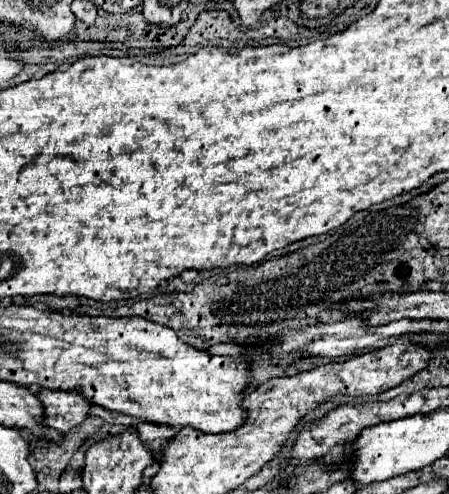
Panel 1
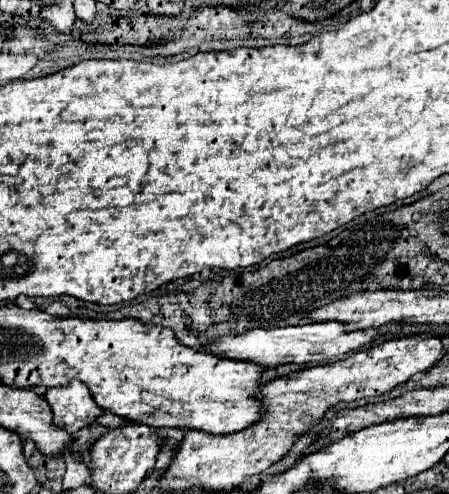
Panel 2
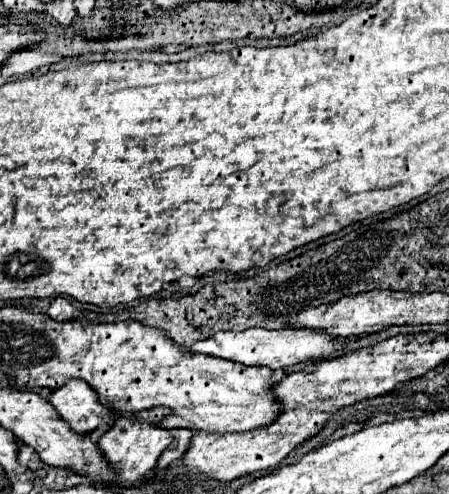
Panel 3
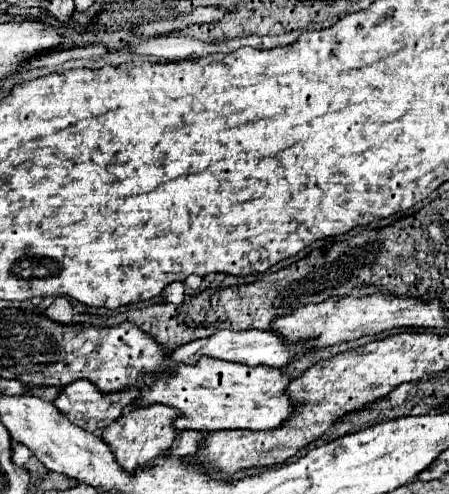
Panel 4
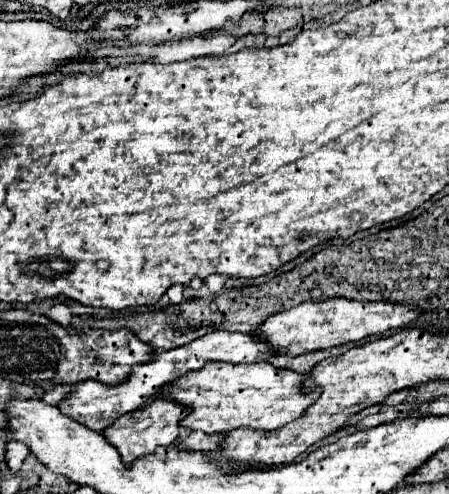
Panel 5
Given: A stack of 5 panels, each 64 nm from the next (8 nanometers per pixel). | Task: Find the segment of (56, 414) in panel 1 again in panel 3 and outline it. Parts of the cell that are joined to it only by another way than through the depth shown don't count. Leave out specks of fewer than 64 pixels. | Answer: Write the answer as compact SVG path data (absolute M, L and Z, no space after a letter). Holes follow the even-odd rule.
M68 380L62 388L52 392L50 402L76 432L92 432L102 422L114 420L114 410L100 404L98 396L84 380Z

